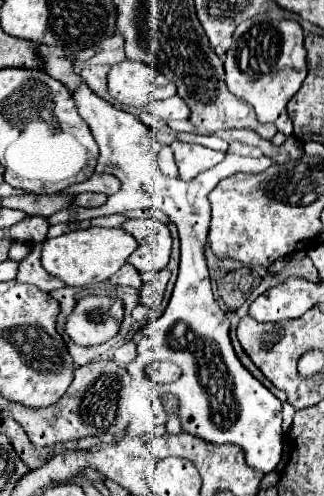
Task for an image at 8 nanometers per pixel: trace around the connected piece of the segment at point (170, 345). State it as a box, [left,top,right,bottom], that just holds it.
[47,80,283,472]

